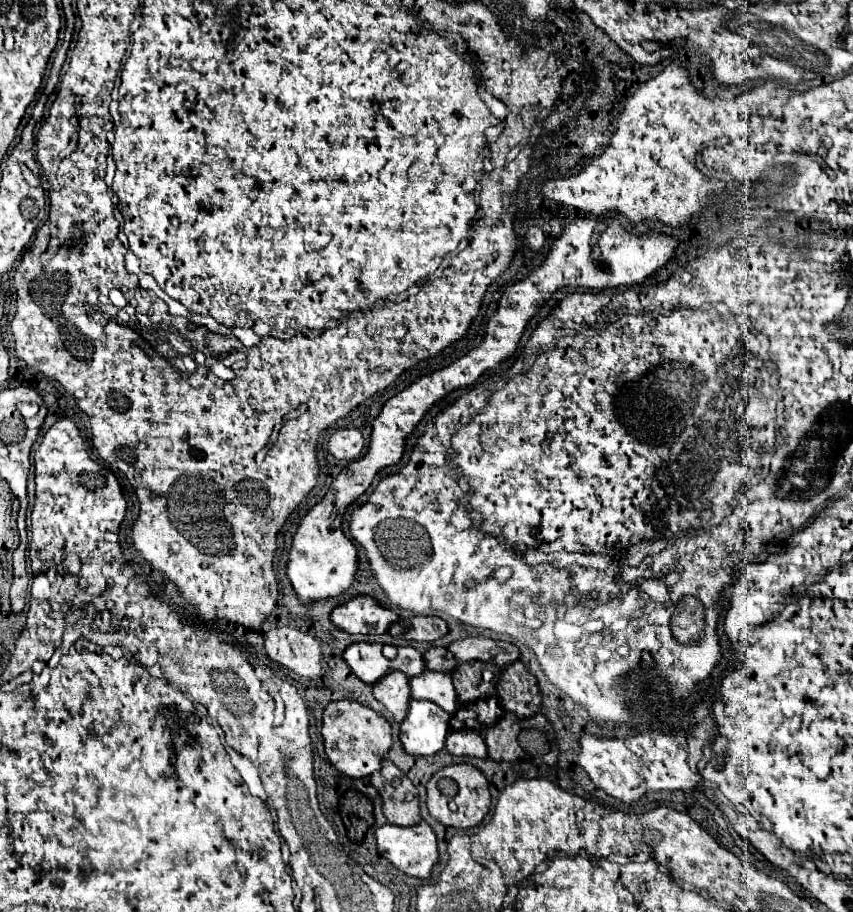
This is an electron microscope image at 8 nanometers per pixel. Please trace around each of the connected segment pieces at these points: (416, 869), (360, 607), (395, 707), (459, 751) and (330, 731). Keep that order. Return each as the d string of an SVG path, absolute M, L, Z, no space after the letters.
M421 821L415 827L395 827L395 825L383 825L375 831L377 837L377 849L383 857L387 857L397 869L401 869L403 873L411 875L411 877L419 877L419 879L427 879L431 877L431 869L435 863L439 863L439 851L437 851L437 837L433 833L433 829Z
M355 597L345 605L339 605L331 613L331 621L347 633L363 635L383 635L387 629L399 621L399 615L385 609L373 597Z
M391 671L373 685L373 695L393 713L395 721L403 721L403 717L407 715L407 705L411 701L409 677L405 673Z
M453 731L447 737L447 747L453 755L469 755L469 757L489 757L487 745L483 741L483 735L477 731Z
M349 699L333 701L325 707L321 733L325 739L325 751L327 751L329 761L335 765L339 773L353 779L369 777L371 773L379 771L381 761L385 759L393 743L391 723L383 715L375 713L373 709Z

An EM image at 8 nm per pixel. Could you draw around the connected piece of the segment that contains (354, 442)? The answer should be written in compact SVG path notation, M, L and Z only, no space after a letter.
M339 429L329 439L329 453L337 459L353 461L365 447L365 439L357 429Z

